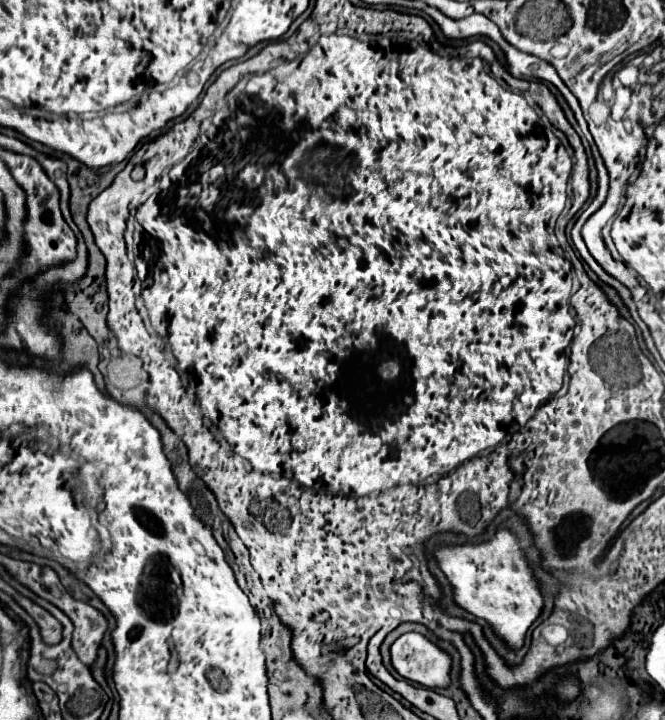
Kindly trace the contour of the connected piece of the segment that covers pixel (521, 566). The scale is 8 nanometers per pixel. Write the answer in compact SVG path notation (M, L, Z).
M499 530L497 536L489 542L463 544L453 548L443 546L435 550L433 556L437 558L439 568L445 572L449 584L455 590L453 600L475 618L491 624L491 628L501 638L505 638L509 646L523 646L523 636L527 628L541 614L543 596L515 538L507 530Z

